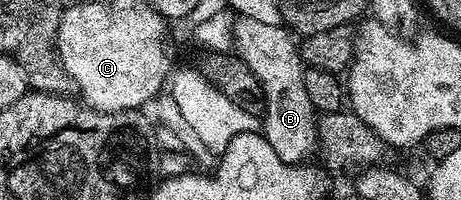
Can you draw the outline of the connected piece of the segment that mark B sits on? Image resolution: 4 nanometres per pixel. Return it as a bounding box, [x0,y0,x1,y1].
[233,16,317,164]

